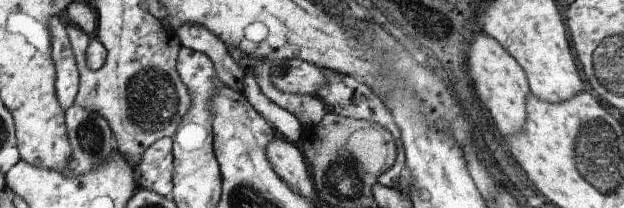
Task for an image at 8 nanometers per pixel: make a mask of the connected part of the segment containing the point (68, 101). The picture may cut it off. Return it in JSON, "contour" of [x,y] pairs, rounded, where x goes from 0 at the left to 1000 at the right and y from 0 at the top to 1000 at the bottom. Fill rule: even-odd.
{"contour":[[[93,82],[83,96],[85,163],[85,284],[90,298],[91,385],[88,385],[88,433],[91,433],[91,481],[106,538],[120,495],[120,471],[127,452],[128,351],[114,192],[107,163],[107,130],[98,115]]]}

